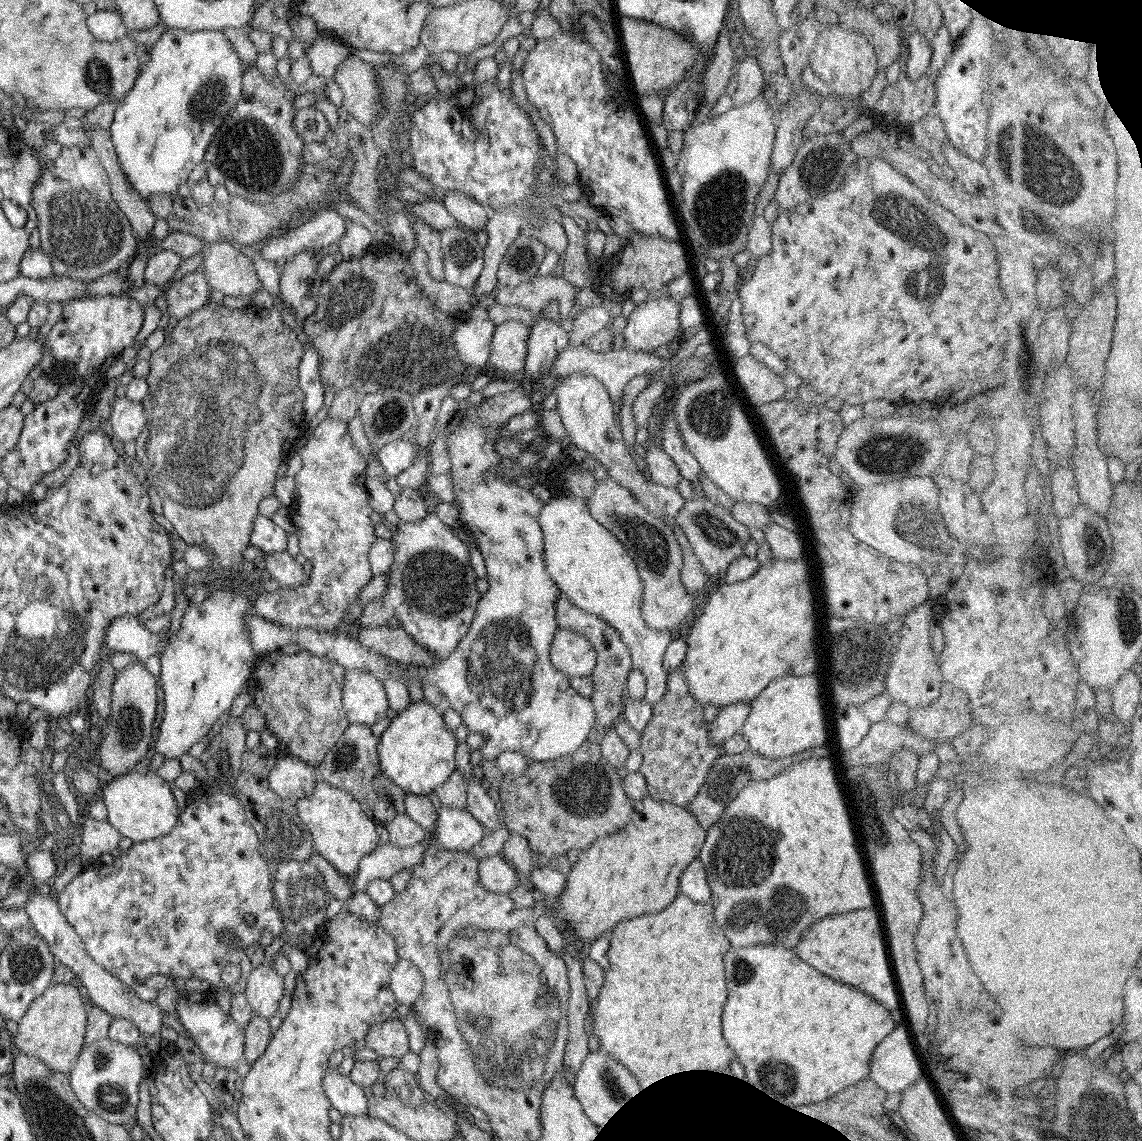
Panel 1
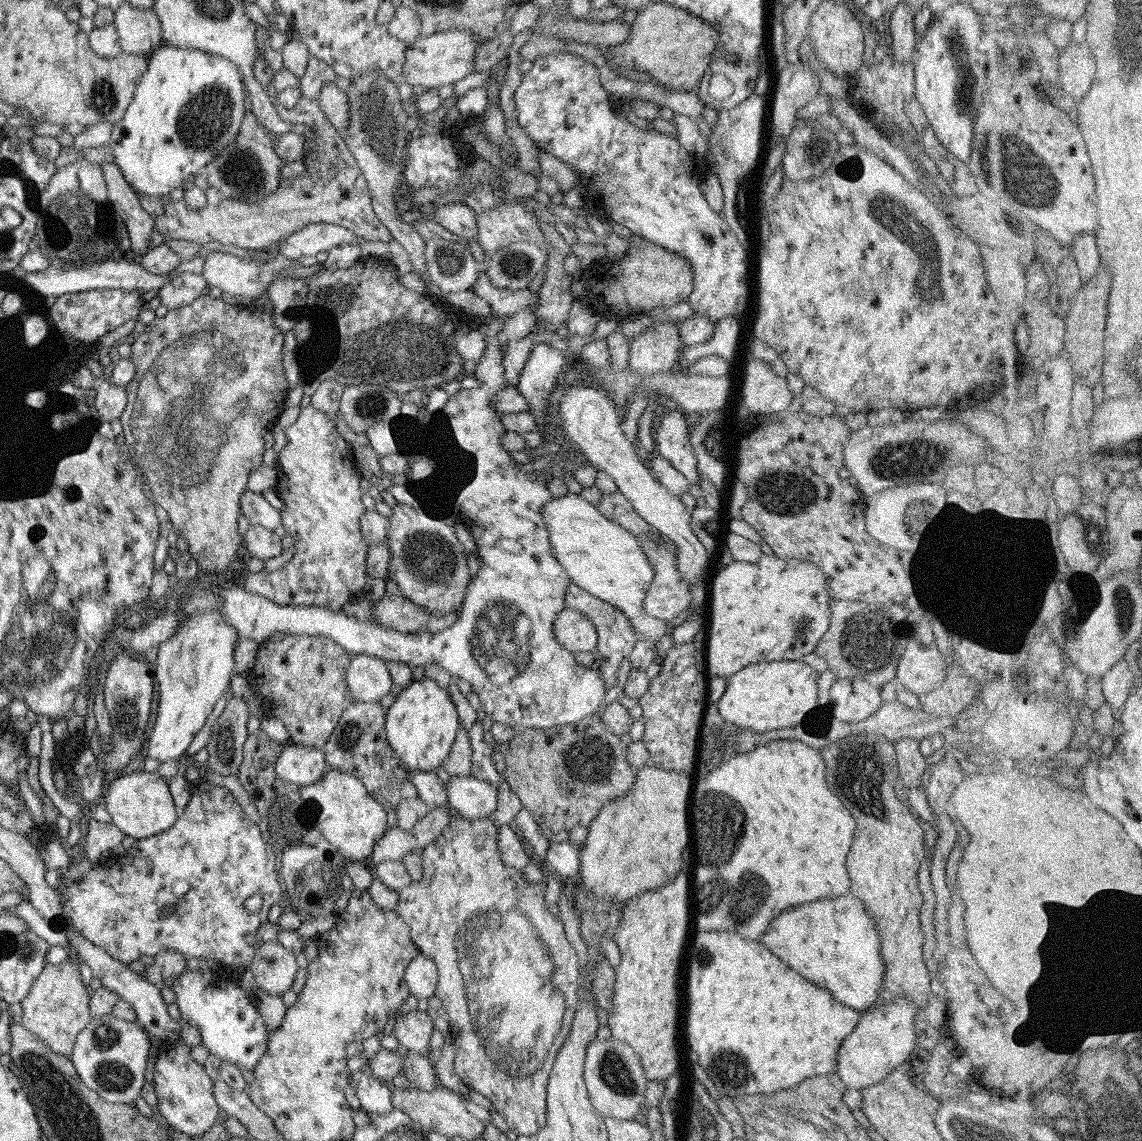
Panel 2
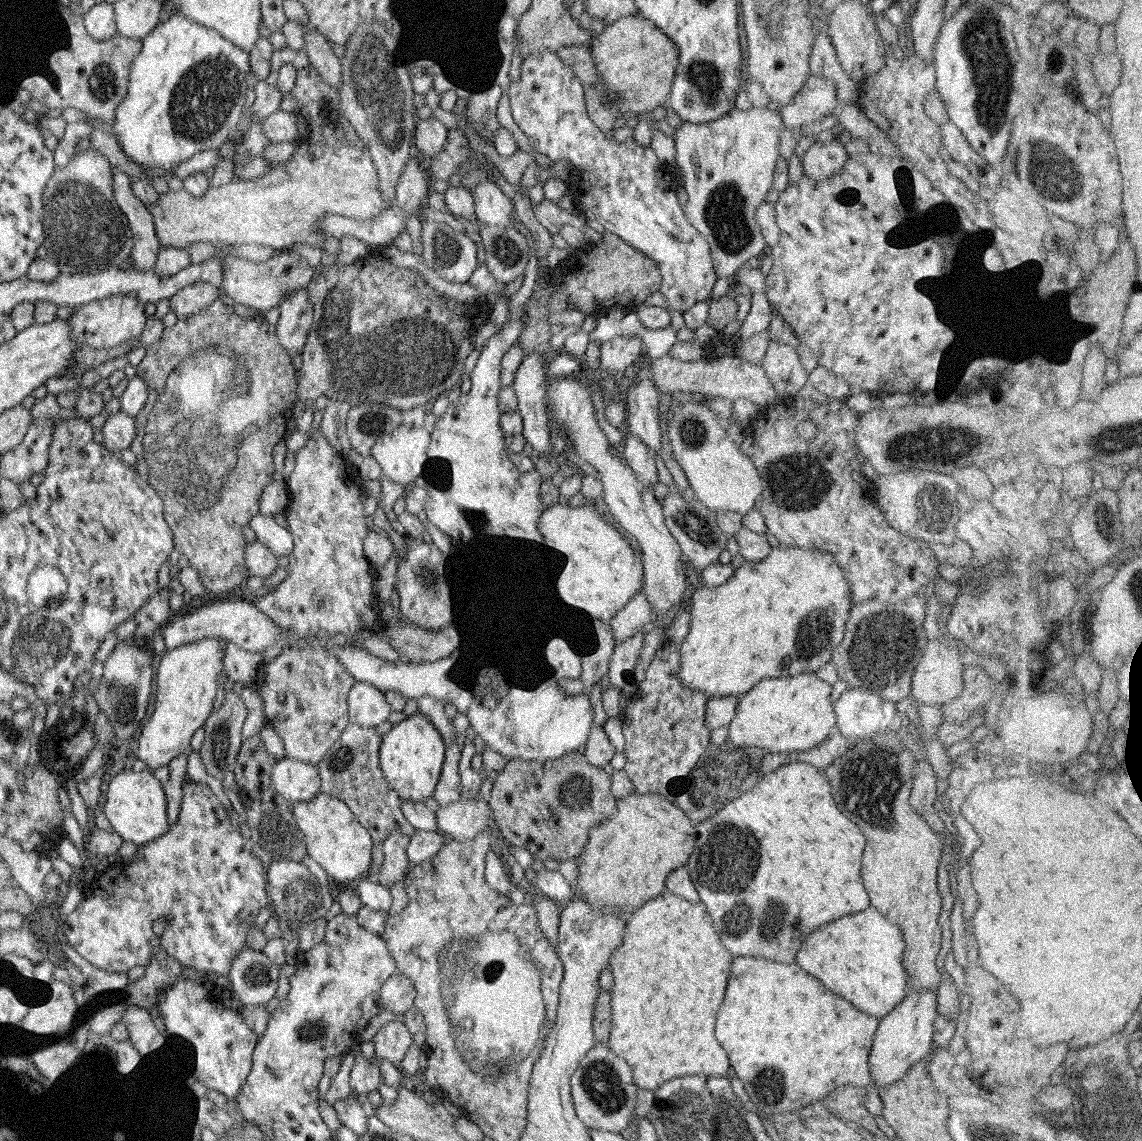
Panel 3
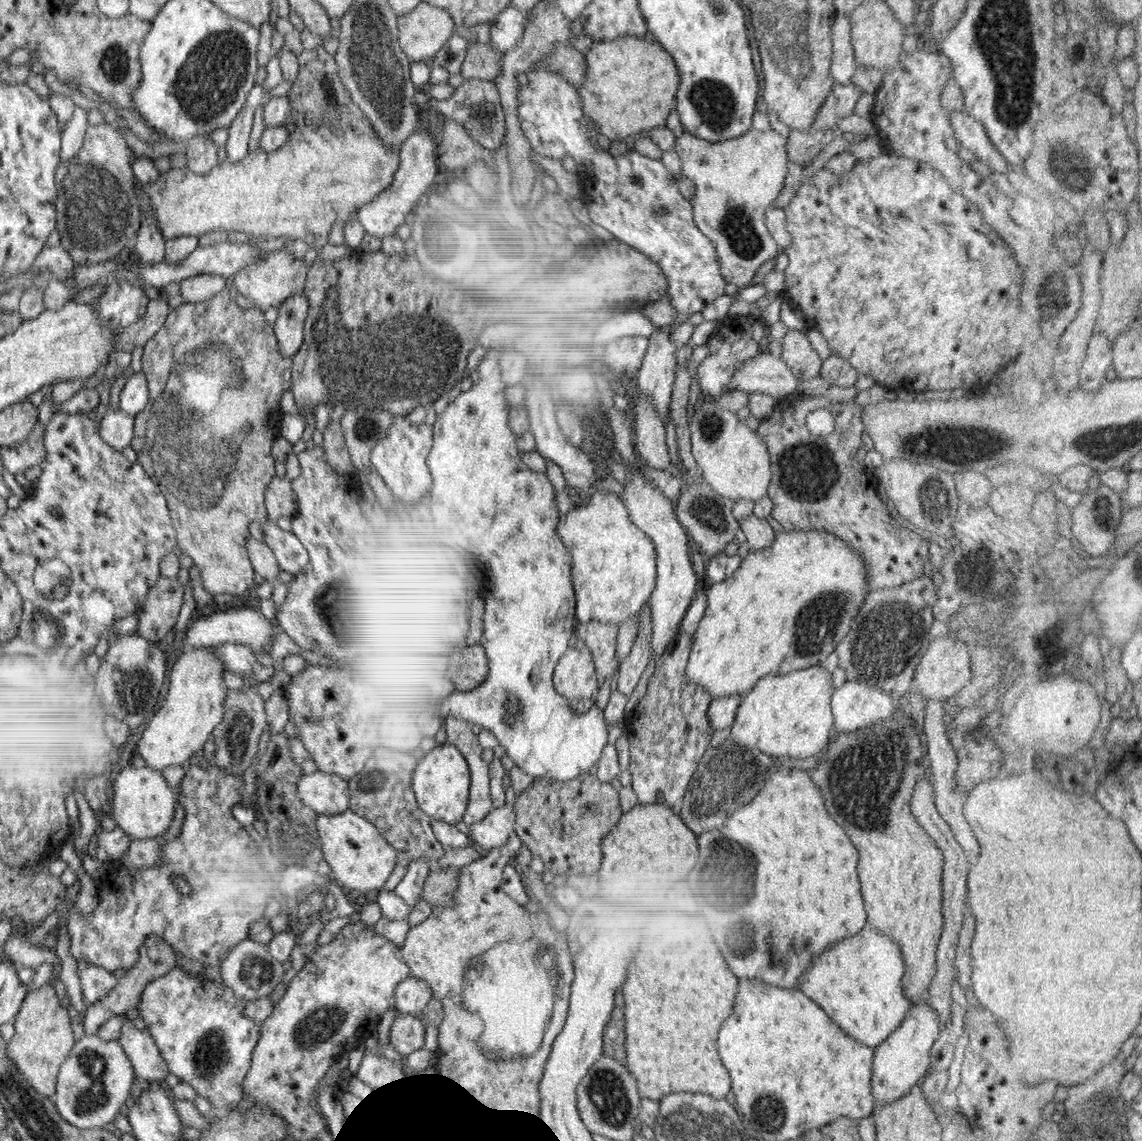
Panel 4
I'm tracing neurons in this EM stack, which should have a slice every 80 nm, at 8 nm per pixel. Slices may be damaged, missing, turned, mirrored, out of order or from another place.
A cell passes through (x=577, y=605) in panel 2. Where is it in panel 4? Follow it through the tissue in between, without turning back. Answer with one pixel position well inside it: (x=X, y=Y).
(x=602, y=640)

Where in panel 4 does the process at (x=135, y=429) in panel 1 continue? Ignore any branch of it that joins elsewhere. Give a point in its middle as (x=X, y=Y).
(x=116, y=428)

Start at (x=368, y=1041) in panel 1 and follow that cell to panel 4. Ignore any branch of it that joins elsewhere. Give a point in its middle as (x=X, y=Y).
(x=406, y=1036)

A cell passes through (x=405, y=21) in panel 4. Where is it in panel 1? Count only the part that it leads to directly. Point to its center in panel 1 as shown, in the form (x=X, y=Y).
(x=463, y=27)

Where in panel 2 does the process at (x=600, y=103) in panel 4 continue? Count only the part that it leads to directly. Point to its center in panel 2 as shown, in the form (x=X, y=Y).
(x=676, y=48)

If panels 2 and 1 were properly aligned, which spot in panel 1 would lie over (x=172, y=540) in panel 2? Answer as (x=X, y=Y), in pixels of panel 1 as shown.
(x=183, y=557)

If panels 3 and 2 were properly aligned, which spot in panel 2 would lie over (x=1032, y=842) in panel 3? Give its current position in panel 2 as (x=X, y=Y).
(x=1021, y=839)

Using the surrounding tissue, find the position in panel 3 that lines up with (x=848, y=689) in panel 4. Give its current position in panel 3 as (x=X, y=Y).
(x=849, y=693)

